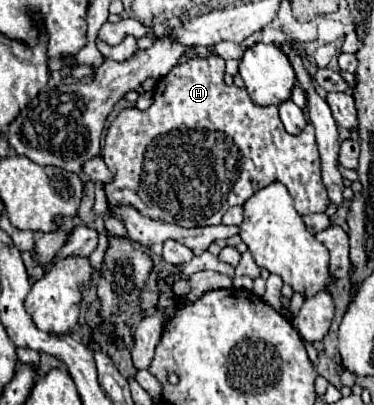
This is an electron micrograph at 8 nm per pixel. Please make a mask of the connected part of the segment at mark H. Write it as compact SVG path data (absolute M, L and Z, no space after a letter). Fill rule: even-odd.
M211 54L207 58L189 58L189 60L179 62L177 66L173 66L171 72L157 82L157 86L153 90L153 104L151 104L149 110L141 112L137 108L127 108L113 120L113 124L109 126L107 138L105 138L105 154L103 154L103 160L105 160L107 168L115 176L115 180L111 184L105 184L107 200L109 200L111 206L113 204L131 204L141 214L145 214L149 218L161 218L165 222L173 222L173 224L179 224L179 226L185 226L185 228L215 226L215 224L221 224L221 218L223 218L223 214L229 208L243 206L257 190L261 190L261 188L265 188L265 186L269 186L273 182L281 182L281 184L287 186L289 194L293 196L295 210L301 216L309 216L309 214L315 214L315 212L325 212L325 208L329 204L329 196L327 196L327 188L325 188L323 178L321 178L321 158L319 158L319 148L317 148L317 142L315 142L315 128L313 128L313 124L309 122L299 136L287 134L285 128L281 126L281 120L279 120L279 114L277 114L277 106L265 106L263 108L263 106L253 104L245 88L239 88L235 84L227 86L223 76L225 76L225 60L221 56Z

